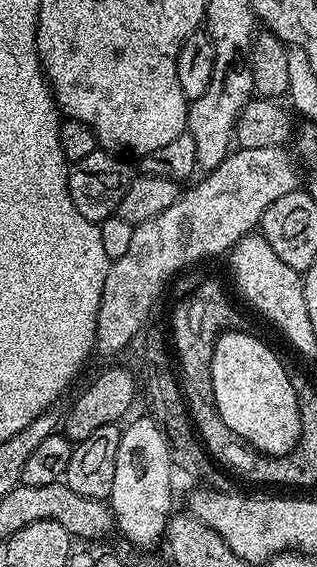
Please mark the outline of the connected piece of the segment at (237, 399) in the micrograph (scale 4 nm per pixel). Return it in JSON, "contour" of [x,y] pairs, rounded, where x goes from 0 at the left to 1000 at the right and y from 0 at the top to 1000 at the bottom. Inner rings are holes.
{"contour":[[[767,582],[700,584],[681,596],[669,642],[669,688],[662,698],[681,711],[688,730],[726,758],[760,769],[776,781],[842,804],[899,804],[921,797],[946,772],[940,709],[915,667],[896,651],[899,637],[871,630],[845,607]]]}

